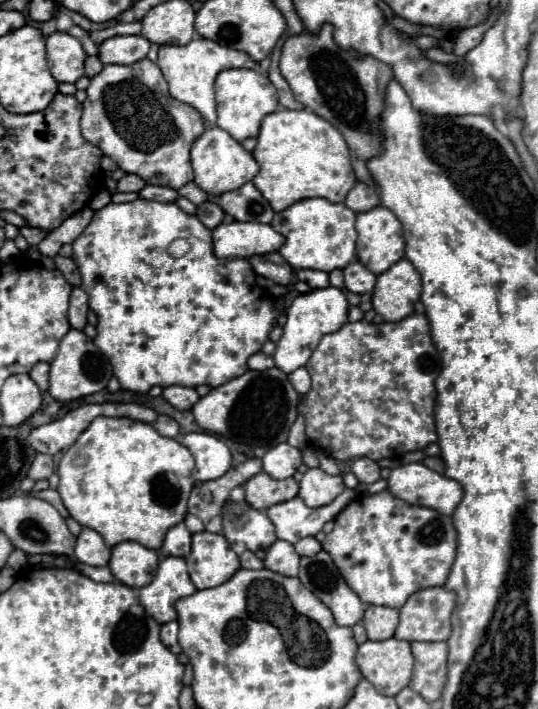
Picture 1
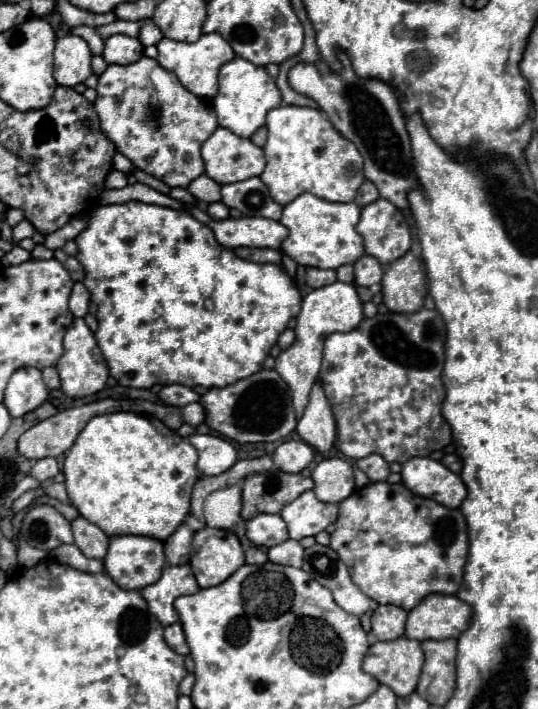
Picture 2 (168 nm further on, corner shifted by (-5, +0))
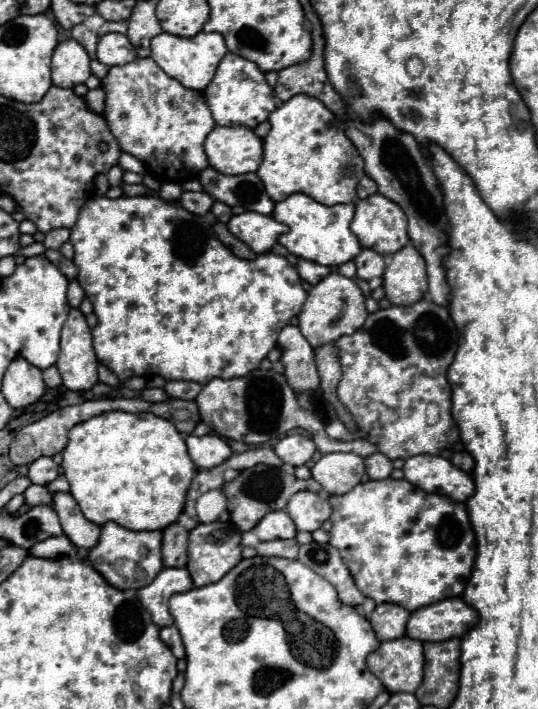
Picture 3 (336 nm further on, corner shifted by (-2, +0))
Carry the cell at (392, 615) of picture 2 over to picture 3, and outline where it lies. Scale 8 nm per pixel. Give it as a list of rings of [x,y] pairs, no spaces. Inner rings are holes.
[[[378,604],[368,620],[376,632],[376,638],[384,642],[384,640],[396,640],[406,634],[408,616],[410,612],[398,604]]]

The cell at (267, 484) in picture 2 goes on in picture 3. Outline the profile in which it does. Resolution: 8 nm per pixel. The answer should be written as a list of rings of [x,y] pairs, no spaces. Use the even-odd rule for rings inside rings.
[[[258,464],[254,468],[248,468],[248,470],[242,470],[238,474],[236,480],[232,480],[230,484],[224,486],[224,494],[228,498],[228,512],[232,516],[232,522],[242,530],[252,530],[258,520],[262,516],[266,516],[268,512],[274,512],[274,510],[284,510],[288,500],[300,492],[300,490],[314,490],[318,492],[320,490],[320,484],[316,484],[316,480],[308,478],[308,480],[298,480],[294,474],[288,474],[288,472],[282,472],[278,468],[272,468],[272,466],[264,466],[264,464]]]

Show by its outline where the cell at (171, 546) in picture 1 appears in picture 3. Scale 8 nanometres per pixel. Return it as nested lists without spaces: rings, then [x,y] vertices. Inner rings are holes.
[[[170,524],[164,530],[162,538],[164,566],[186,566],[186,546],[188,546],[188,530],[184,530],[180,524]]]

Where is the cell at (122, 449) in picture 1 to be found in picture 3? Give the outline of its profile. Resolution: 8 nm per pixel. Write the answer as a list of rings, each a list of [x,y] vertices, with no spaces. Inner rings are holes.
[[[106,412],[80,422],[70,430],[70,442],[62,456],[62,470],[70,484],[72,498],[78,502],[82,514],[98,526],[116,522],[128,530],[164,530],[174,524],[184,510],[186,492],[196,474],[196,466],[188,456],[180,432],[172,422],[150,412]]]

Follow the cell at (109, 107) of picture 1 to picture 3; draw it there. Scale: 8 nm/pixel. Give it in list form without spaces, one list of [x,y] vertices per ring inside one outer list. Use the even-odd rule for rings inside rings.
[[[136,58],[124,66],[112,66],[102,78],[102,88],[106,92],[104,118],[118,140],[120,150],[144,162],[154,178],[182,184],[190,178],[198,178],[200,172],[208,168],[202,144],[216,122],[202,92],[184,88],[152,58]],[[152,86],[156,88],[156,94],[152,94]]]

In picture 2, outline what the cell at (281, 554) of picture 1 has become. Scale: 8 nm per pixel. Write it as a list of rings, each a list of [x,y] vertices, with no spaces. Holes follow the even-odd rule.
[[[287,540],[283,544],[277,544],[267,550],[267,556],[275,564],[287,564],[299,568],[303,564],[303,548],[297,540]]]

